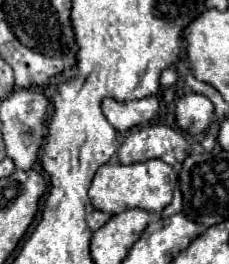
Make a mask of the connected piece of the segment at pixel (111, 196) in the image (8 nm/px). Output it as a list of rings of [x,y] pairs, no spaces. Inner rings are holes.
[[[150,159],[134,165],[106,163],[96,171],[88,195],[96,209],[106,211],[110,215],[120,213],[124,209],[136,209],[136,207],[148,213],[160,213],[172,201],[174,187],[176,187],[176,171],[160,159]]]

